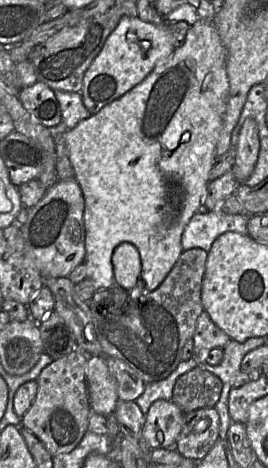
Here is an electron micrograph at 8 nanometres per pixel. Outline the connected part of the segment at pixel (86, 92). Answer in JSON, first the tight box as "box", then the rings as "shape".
{"box":[80,17,175,114],"shape":[[[123,17],[119,21],[84,75],[80,94],[91,114],[96,114],[141,83],[159,63],[172,56],[175,48],[169,24],[155,25],[139,17]]]}

